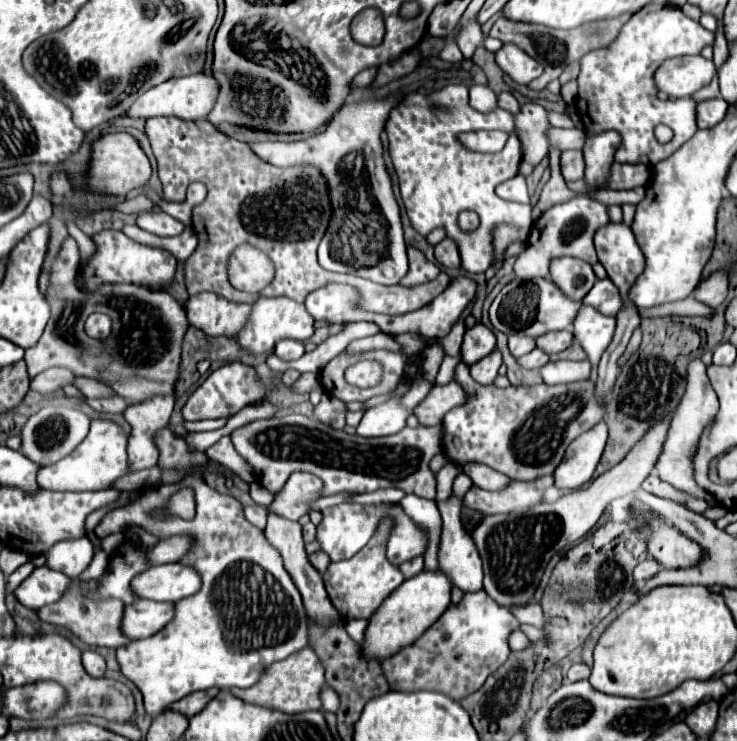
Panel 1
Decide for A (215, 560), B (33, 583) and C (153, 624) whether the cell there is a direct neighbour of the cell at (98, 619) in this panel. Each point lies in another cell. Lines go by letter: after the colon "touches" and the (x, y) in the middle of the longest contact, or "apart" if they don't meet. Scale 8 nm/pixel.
A: touches (124, 645)
B: touches (58, 599)
C: touches (121, 626)

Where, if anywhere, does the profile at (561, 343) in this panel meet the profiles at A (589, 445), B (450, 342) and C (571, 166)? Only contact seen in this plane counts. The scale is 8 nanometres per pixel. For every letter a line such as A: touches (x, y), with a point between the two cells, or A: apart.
A: apart
B: apart
C: apart

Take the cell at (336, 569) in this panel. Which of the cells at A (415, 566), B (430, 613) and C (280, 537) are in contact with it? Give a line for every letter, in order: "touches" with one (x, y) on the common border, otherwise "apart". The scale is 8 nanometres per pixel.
A: touches (402, 572)
B: touches (386, 597)
C: touches (330, 599)

